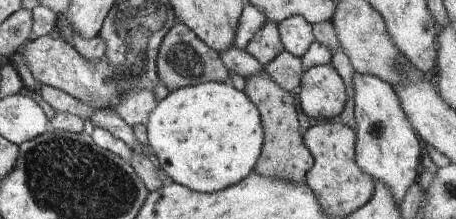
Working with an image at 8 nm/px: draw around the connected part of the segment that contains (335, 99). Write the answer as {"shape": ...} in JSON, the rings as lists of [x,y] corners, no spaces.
{"shape":[[[331,63],[304,70],[297,92],[305,115],[317,121],[337,117],[347,101],[344,81]]]}

